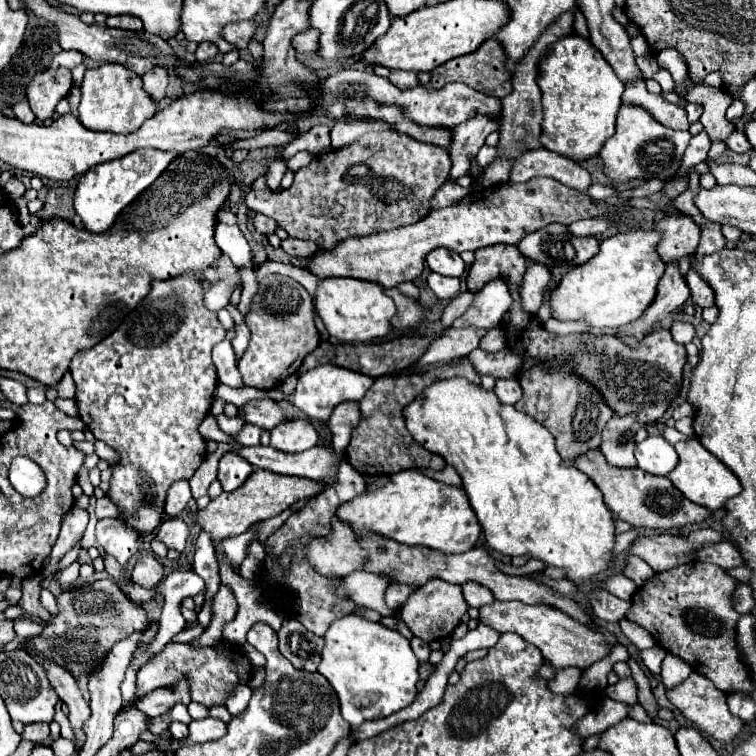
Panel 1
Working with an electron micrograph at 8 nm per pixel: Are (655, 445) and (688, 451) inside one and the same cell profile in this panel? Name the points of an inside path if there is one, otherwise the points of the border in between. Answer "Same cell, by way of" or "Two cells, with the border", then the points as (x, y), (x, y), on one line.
Two cells, with the border (668, 477), (670, 475), (670, 472), (672, 472), (672, 470), (676, 468), (679, 462), (679, 456), (674, 446)

